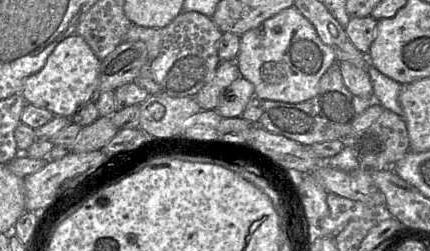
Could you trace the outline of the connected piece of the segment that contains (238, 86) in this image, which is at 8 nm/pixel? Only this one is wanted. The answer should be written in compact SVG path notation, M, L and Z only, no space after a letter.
M240 76L224 90L219 98L215 111L222 118L241 117L248 102L254 96L253 84Z

